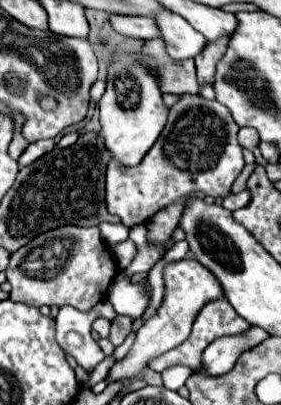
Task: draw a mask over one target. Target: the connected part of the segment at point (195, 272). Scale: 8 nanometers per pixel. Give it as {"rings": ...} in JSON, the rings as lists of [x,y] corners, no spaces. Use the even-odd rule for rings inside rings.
{"rings":[[[185,257],[181,261],[173,261],[167,263],[163,269],[163,279],[165,279],[165,297],[161,307],[157,309],[157,313],[153,317],[149,317],[141,329],[137,331],[135,343],[129,349],[127,357],[123,361],[119,361],[117,365],[113,365],[107,381],[115,381],[121,377],[129,377],[133,379],[143,367],[147,367],[149,359],[181,345],[189,333],[191,333],[191,325],[197,317],[197,313],[201,311],[201,307],[217,297],[223,297],[221,293],[221,285],[217,285],[217,279],[213,277],[213,273],[209,273],[209,269],[205,269],[199,261],[195,261],[193,257]]]}

